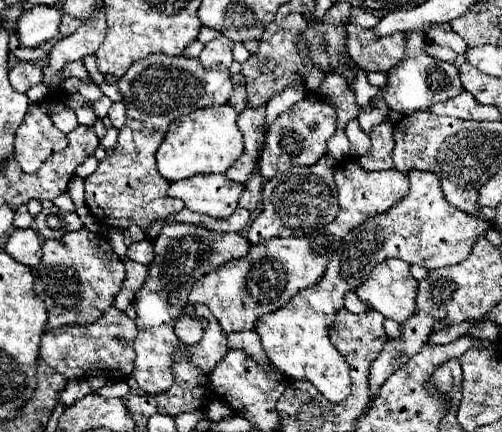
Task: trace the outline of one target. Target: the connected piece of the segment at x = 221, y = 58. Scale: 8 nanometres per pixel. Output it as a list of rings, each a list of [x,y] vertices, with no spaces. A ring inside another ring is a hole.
[[[217,36],[215,40],[211,40],[211,42],[203,48],[199,60],[201,60],[201,64],[203,64],[205,68],[211,68],[211,66],[215,66],[215,64],[223,64],[223,66],[229,68],[229,66],[233,64],[233,54],[231,54],[231,50],[233,50],[233,42],[231,42],[229,38],[225,38],[225,36]]]

